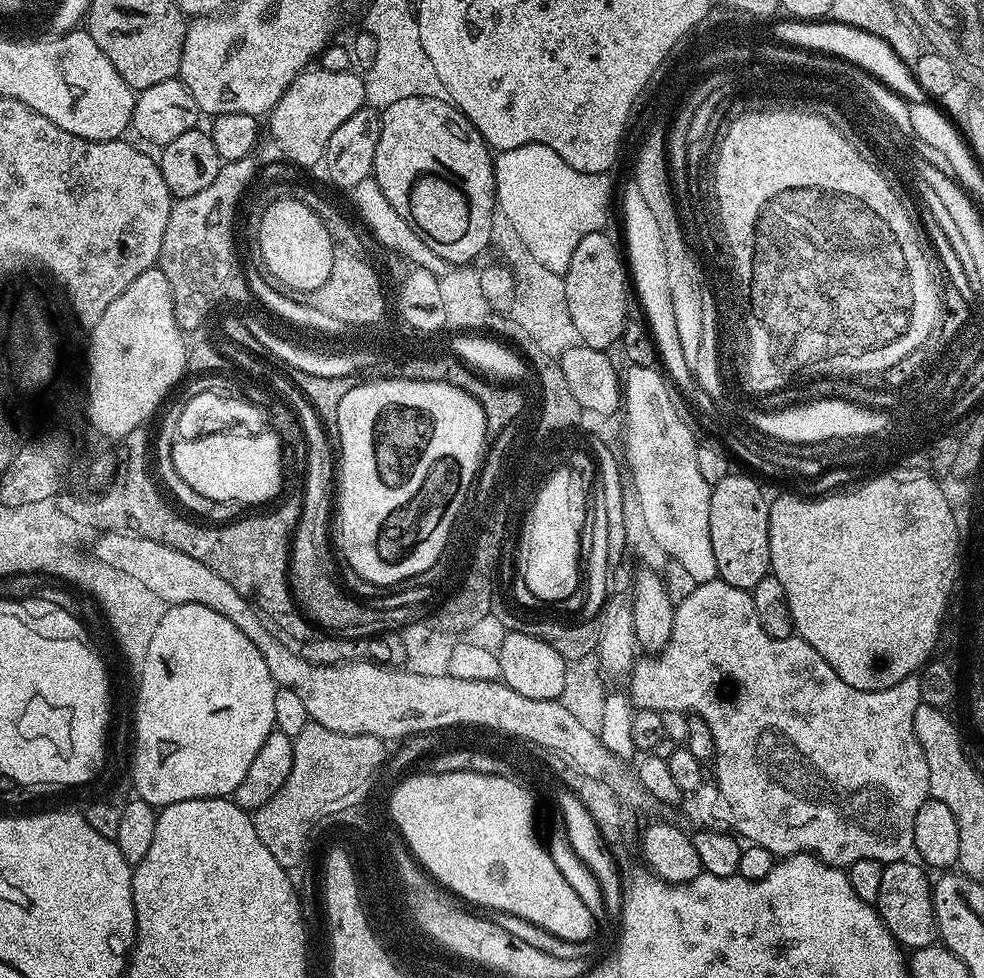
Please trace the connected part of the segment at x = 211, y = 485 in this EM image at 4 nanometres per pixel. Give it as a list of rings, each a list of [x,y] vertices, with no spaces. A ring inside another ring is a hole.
[[[271,430],[237,436],[220,432],[193,440],[177,439],[172,444],[174,470],[182,474],[182,482],[215,503],[233,500],[241,506],[248,506],[264,504],[276,495],[279,497],[282,492],[280,479],[284,476],[280,460],[282,461],[282,443],[279,436]]]

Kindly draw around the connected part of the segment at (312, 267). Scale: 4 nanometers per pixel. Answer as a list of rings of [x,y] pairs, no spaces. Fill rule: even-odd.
[[[273,199],[273,204],[258,218],[256,244],[268,272],[280,284],[296,292],[316,292],[330,278],[330,266],[338,255],[337,245],[322,218],[310,206],[294,200]]]

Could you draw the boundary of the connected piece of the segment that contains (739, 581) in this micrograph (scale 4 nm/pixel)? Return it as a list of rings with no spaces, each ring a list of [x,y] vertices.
[[[729,474],[712,485],[710,494],[710,542],[714,546],[716,575],[730,586],[751,589],[770,575],[769,497],[764,497],[755,475]]]

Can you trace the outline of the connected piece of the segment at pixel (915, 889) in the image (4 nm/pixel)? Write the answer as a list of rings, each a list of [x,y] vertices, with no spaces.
[[[912,858],[895,860],[892,864],[884,865],[882,887],[878,890],[874,907],[896,943],[908,950],[925,948],[938,940],[932,901],[933,881],[928,880],[927,874],[929,875],[925,865]]]

